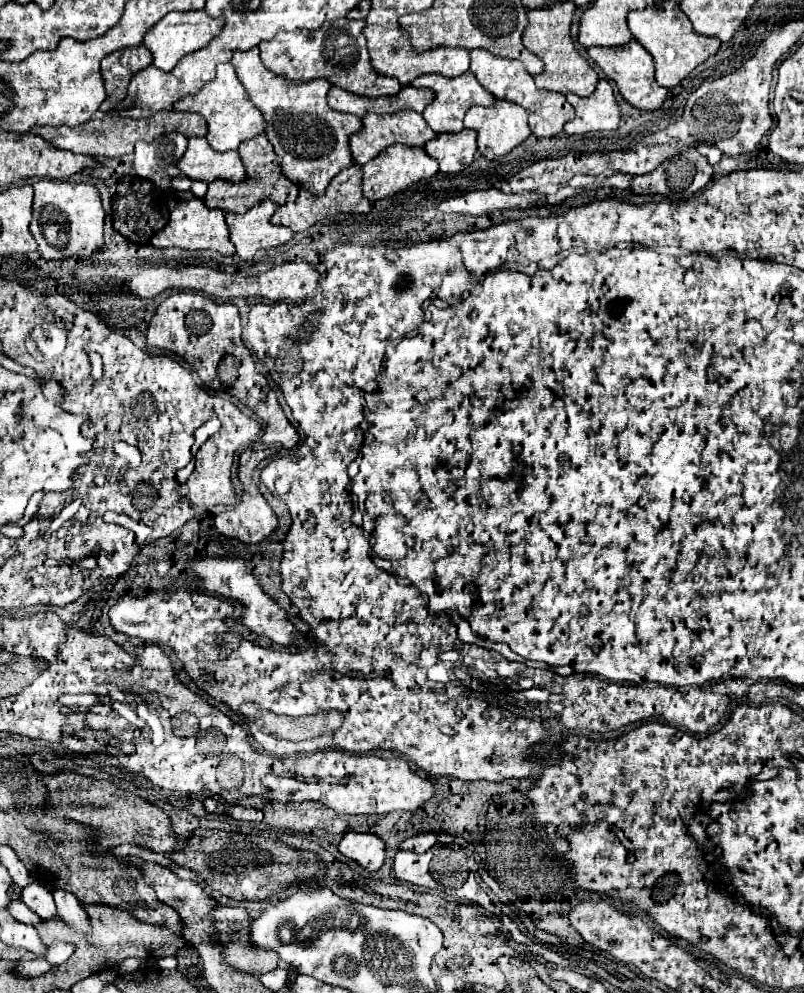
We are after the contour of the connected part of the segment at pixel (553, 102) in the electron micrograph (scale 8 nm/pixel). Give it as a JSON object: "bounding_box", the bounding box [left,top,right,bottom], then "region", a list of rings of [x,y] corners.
{"bounding_box":[470,51,574,137],"region":[[[472,51],[470,59],[472,59],[470,71],[476,75],[478,83],[486,91],[490,91],[496,99],[510,101],[510,103],[516,103],[516,105],[522,105],[524,109],[528,109],[530,131],[536,137],[556,137],[558,133],[562,133],[562,127],[574,119],[574,107],[566,101],[566,97],[560,93],[550,93],[546,89],[538,89],[532,75],[526,73],[526,69],[520,61],[498,59],[498,57],[490,55],[488,51]]]}

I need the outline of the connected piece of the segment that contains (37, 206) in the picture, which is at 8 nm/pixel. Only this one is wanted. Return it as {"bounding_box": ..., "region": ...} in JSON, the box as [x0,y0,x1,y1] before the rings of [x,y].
{"bounding_box":[30,179,104,261],"region":[[[42,179],[34,183],[34,217],[30,233],[38,243],[38,251],[46,261],[90,257],[104,245],[104,209],[94,185]]]}

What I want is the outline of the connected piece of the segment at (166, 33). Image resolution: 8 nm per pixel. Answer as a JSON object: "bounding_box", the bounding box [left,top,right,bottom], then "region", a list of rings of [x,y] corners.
{"bounding_box":[144,11,224,73],"region":[[[176,11],[176,13],[164,15],[162,21],[146,33],[144,45],[152,51],[154,67],[168,73],[168,71],[172,71],[176,67],[176,63],[184,55],[206,47],[222,31],[222,27],[224,27],[224,19],[210,17],[206,11],[184,11],[184,13]]]}

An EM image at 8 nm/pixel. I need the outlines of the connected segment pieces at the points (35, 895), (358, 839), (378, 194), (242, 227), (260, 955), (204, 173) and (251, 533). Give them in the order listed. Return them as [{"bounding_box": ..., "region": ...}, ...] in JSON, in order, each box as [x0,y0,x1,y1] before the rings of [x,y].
[{"bounding_box":[22,881,56,921],"region":[[[34,881],[34,883],[30,883],[28,887],[22,889],[22,903],[46,921],[56,915],[56,905],[54,905],[54,899],[52,899],[52,891],[40,881]]]},{"bounding_box":[338,833,384,871],"region":[[[346,833],[338,845],[338,851],[362,865],[366,871],[378,871],[384,863],[384,843],[372,833]]]},{"bounding_box":[362,147,438,201],"region":[[[390,147],[386,155],[378,155],[370,163],[362,165],[362,193],[368,201],[380,201],[386,197],[394,197],[406,191],[412,183],[422,179],[430,179],[438,173],[438,163],[426,155],[426,151],[414,151],[414,147]]]},{"bounding_box":[226,203,292,261],"region":[[[260,203],[252,207],[246,215],[226,215],[226,223],[230,229],[230,241],[236,247],[236,255],[242,261],[252,261],[256,251],[284,245],[292,239],[292,231],[288,227],[278,227],[270,223],[274,215],[274,203]]]},{"bounding_box":[210,907,278,973],"region":[[[214,907],[210,913],[216,929],[216,941],[224,945],[224,961],[240,973],[268,973],[278,967],[274,951],[250,951],[246,923],[250,917],[240,907]]]},{"bounding_box":[178,137,246,183],"region":[[[204,137],[188,139],[188,149],[178,161],[182,173],[190,179],[212,183],[216,179],[226,179],[232,183],[246,181],[246,169],[242,165],[238,151],[218,153],[210,147]]]},{"bounding_box":[214,479,278,543],"region":[[[248,479],[244,481],[242,501],[214,517],[216,531],[242,543],[260,543],[276,529],[278,519],[272,507],[266,503],[258,487]]]}]

